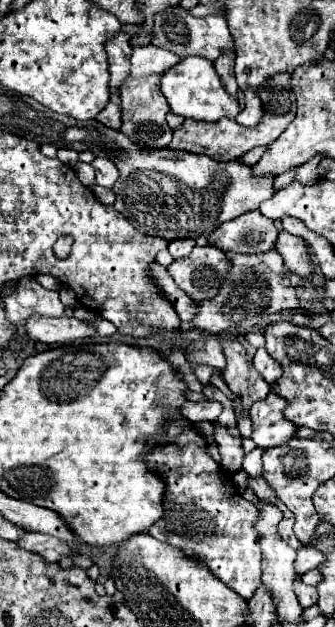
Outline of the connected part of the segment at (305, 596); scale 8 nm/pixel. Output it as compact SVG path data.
M294 581L294 595L296 595L298 603L300 603L304 609L306 609L306 607L312 607L312 605L316 605L316 601L318 601L316 587L304 585L302 581Z

